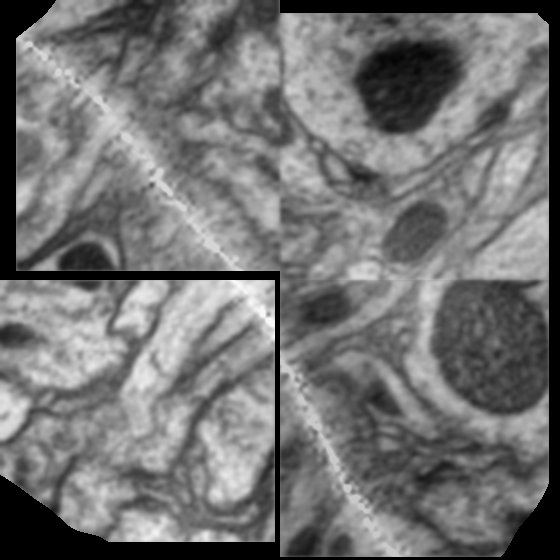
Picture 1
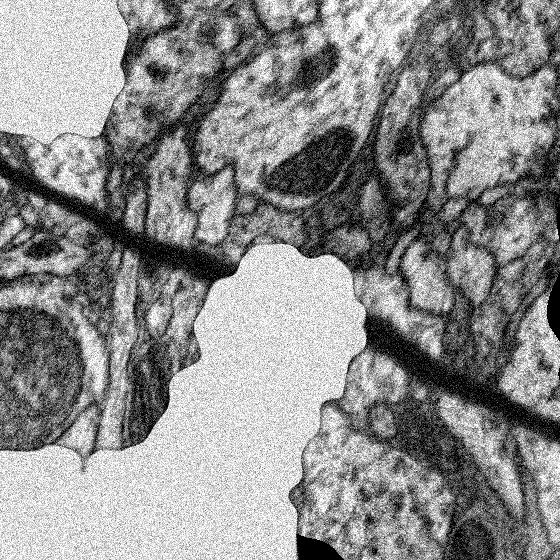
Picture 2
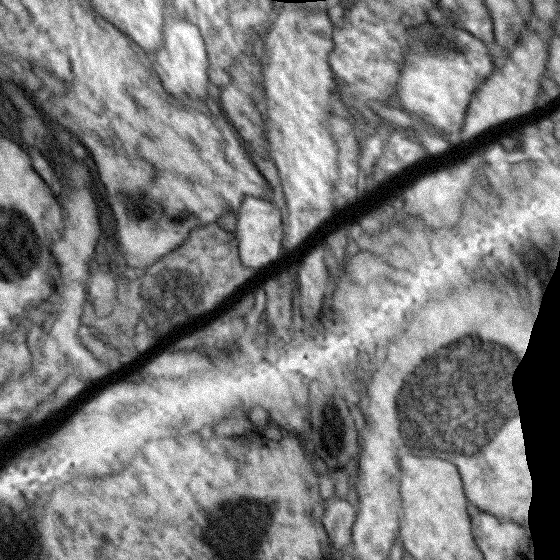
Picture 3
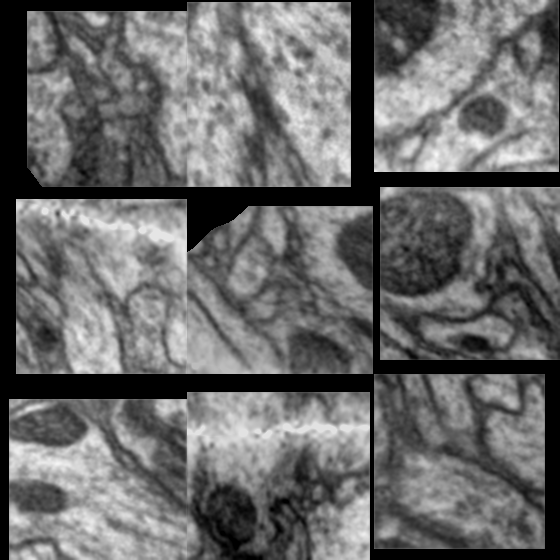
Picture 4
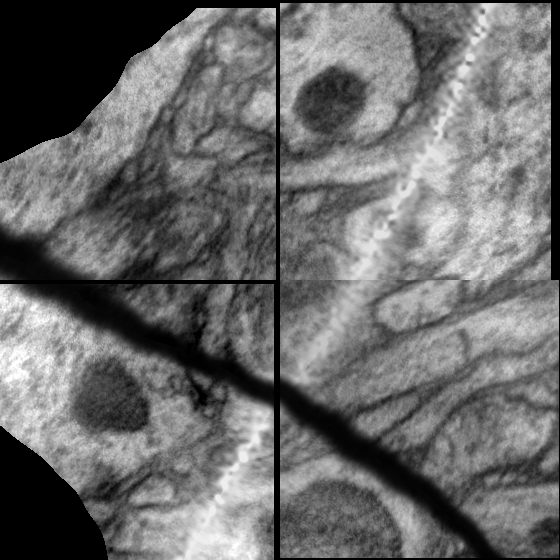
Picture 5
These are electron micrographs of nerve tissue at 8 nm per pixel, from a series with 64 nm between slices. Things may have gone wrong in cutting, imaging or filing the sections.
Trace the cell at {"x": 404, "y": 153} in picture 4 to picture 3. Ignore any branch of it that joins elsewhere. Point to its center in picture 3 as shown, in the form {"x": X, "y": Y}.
{"x": 234, "y": 428}

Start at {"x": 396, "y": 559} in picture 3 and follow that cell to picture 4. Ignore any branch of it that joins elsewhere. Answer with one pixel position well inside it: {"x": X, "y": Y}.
{"x": 219, "y": 239}

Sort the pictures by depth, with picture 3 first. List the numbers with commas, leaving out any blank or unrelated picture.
3, 5, 1, 2, 4

